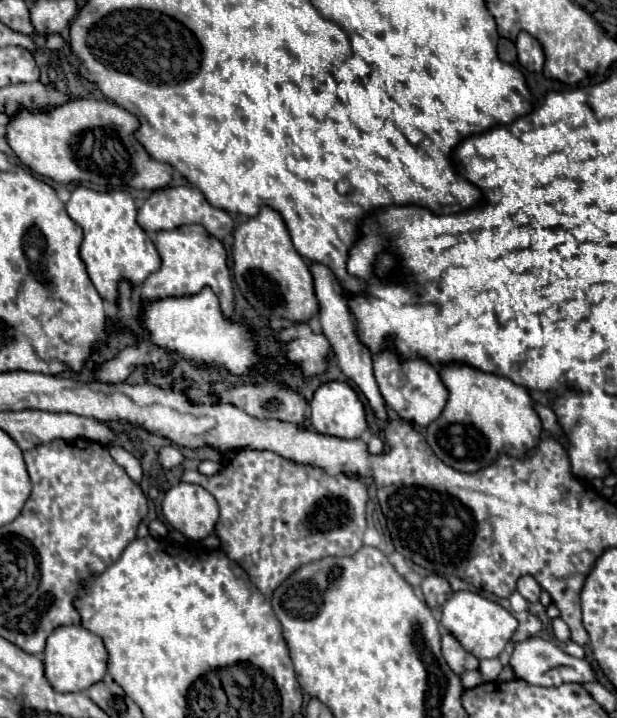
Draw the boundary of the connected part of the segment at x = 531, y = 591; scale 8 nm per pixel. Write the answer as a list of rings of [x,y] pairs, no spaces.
[[[522,576],[522,578],[518,580],[516,590],[518,590],[528,602],[538,602],[538,600],[540,600],[540,592],[542,592],[540,584],[538,584],[532,576]]]

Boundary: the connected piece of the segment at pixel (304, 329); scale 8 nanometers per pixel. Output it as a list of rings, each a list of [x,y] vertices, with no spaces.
[[[296,324],[278,332],[288,346],[288,360],[300,364],[306,376],[322,374],[330,356],[330,344],[322,334],[314,334],[308,324]]]

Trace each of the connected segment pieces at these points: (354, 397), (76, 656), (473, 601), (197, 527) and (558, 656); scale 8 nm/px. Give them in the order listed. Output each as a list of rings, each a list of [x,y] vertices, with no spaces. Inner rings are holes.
[[[330,380],[324,382],[312,396],[310,400],[310,422],[318,434],[324,436],[336,436],[344,440],[354,440],[360,438],[360,434],[366,430],[366,414],[364,414],[364,404],[360,402],[358,394],[354,388],[346,382],[340,380]]]
[[[58,626],[46,640],[44,648],[44,672],[56,692],[84,692],[92,684],[100,682],[106,674],[108,652],[100,636],[88,632],[82,626]]]
[[[470,590],[454,592],[448,598],[448,602],[444,602],[440,622],[462,644],[462,648],[470,652],[472,656],[476,656],[478,660],[498,658],[518,626],[518,620],[508,610],[504,610],[500,604]]]
[[[180,482],[166,492],[162,512],[168,524],[190,540],[204,540],[210,536],[220,516],[212,494],[188,482]]]
[[[532,636],[532,638],[524,640],[524,642],[518,642],[514,646],[510,666],[514,668],[516,678],[526,680],[528,684],[534,684],[534,686],[560,686],[564,682],[584,684],[584,682],[594,680],[594,670],[586,660],[566,654],[560,646],[548,642],[548,640],[540,638],[540,636]]]

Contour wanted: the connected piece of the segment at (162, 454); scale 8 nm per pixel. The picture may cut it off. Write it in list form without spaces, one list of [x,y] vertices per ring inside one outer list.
[[[169,444],[160,449],[158,460],[162,467],[171,469],[174,468],[174,466],[178,466],[178,464],[182,464],[184,456],[177,446]]]

